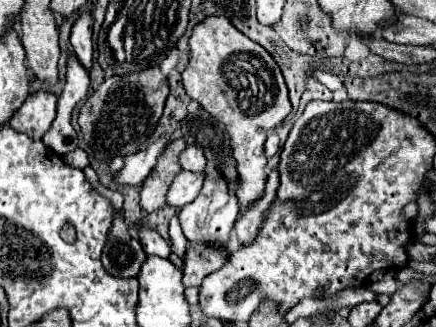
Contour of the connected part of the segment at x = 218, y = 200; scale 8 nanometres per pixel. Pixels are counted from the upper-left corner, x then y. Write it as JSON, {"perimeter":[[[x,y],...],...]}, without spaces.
{"perimeter":[[[206,173],[206,181],[204,181],[200,195],[192,203],[188,203],[186,207],[180,209],[178,219],[180,219],[180,227],[186,235],[186,239],[192,245],[212,245],[216,249],[224,249],[228,245],[230,231],[234,229],[238,213],[240,213],[238,199],[234,193],[230,193],[226,181],[218,173]]]}

